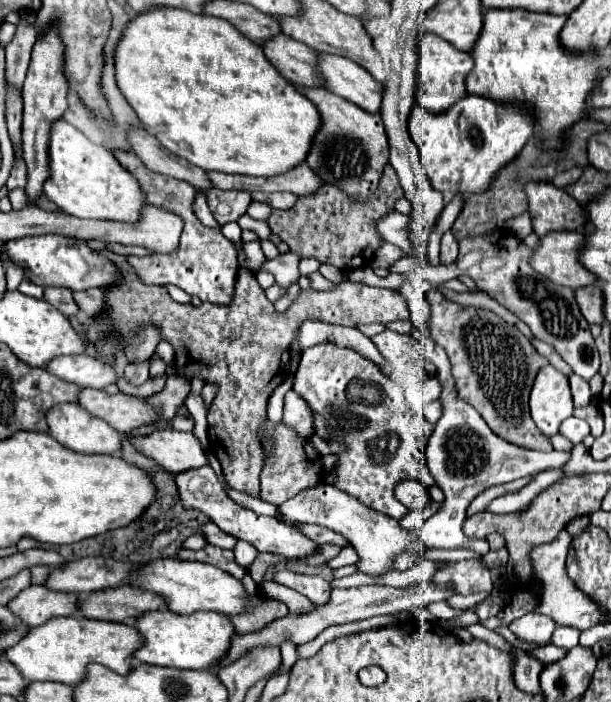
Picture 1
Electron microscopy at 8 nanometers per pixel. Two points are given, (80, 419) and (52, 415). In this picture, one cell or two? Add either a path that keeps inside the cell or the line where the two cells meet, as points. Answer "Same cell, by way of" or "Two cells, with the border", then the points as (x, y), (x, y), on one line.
Same cell, by way of (69, 426)

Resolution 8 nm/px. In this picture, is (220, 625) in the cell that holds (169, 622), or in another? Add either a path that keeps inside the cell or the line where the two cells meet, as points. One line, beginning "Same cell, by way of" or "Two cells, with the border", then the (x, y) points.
Same cell, by way of (194, 632), (217, 629)

